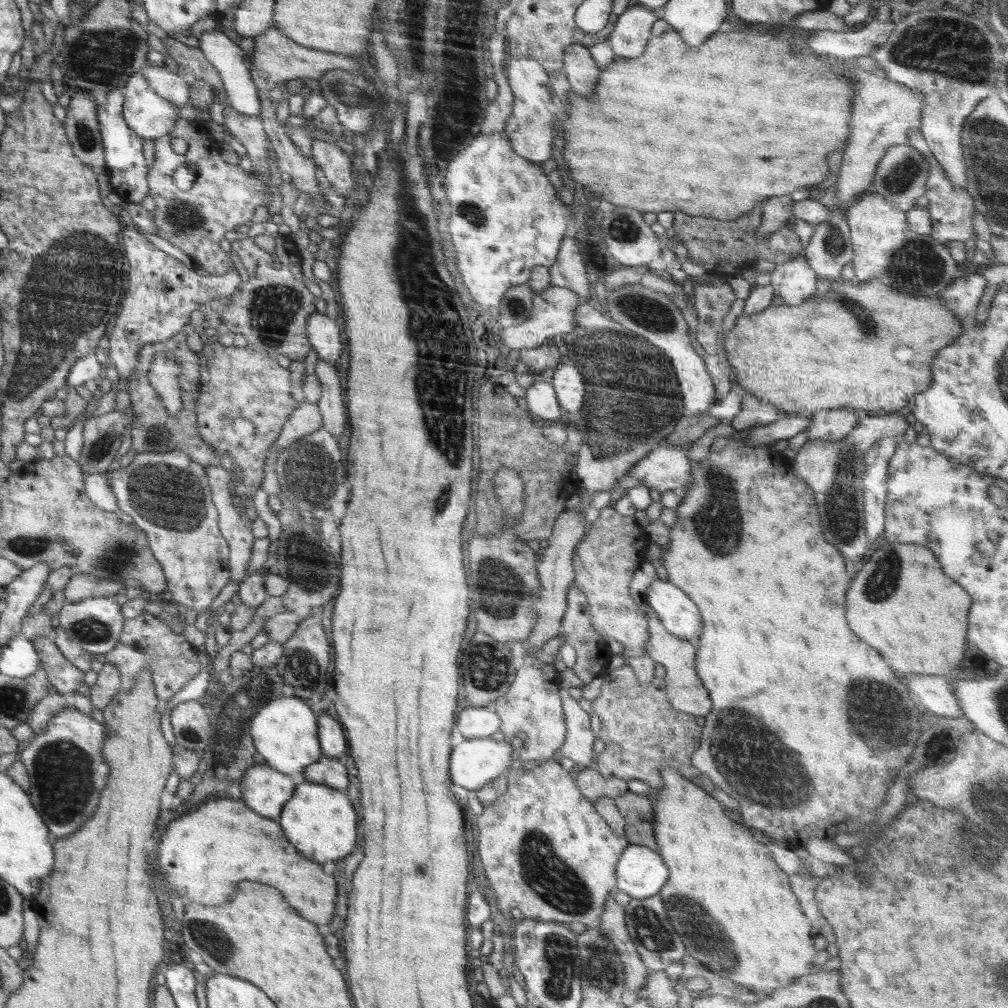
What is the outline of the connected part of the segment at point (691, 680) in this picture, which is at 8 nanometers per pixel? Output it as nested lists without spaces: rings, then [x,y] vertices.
[[[647,619],[650,622],[650,640],[646,644],[646,654],[666,670],[663,679],[666,682],[666,696],[669,703],[683,713],[705,717],[712,710],[713,702],[694,668],[697,652],[695,642],[669,634],[662,626],[662,621],[660,624],[654,624],[654,620]]]

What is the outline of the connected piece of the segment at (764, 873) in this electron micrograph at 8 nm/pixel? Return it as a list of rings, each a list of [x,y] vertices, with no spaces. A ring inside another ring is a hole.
[[[662,766],[660,777],[662,777],[662,789],[658,789],[658,792],[652,797],[654,802],[654,806],[652,806],[652,809],[654,809],[654,837],[656,837],[656,844],[658,845],[657,852],[668,867],[669,877],[659,893],[662,895],[666,914],[668,914],[674,930],[678,932],[678,937],[684,943],[685,951],[688,950],[686,954],[690,954],[690,956],[702,962],[702,965],[706,964],[705,967],[713,974],[728,978],[731,982],[744,986],[749,991],[760,992],[762,990],[768,995],[772,994],[774,990],[778,990],[778,988],[789,986],[794,980],[798,979],[798,976],[808,974],[808,970],[814,968],[814,956],[816,956],[814,938],[812,938],[815,931],[808,917],[802,914],[798,897],[792,892],[789,883],[790,876],[776,864],[767,845],[757,841],[745,824],[730,819],[726,815],[727,810],[721,802],[718,802],[702,788],[684,778],[672,766]]]

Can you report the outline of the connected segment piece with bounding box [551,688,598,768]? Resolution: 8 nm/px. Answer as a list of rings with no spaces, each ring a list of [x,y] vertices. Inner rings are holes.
[[[560,688],[560,700],[565,714],[565,741],[553,754],[551,761],[559,763],[567,757],[581,768],[595,766],[598,755],[594,752],[594,741],[597,735],[590,727],[590,715],[580,708],[578,701],[570,696],[567,689]]]

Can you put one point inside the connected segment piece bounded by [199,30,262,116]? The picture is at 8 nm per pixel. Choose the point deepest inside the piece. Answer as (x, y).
(228, 59)

